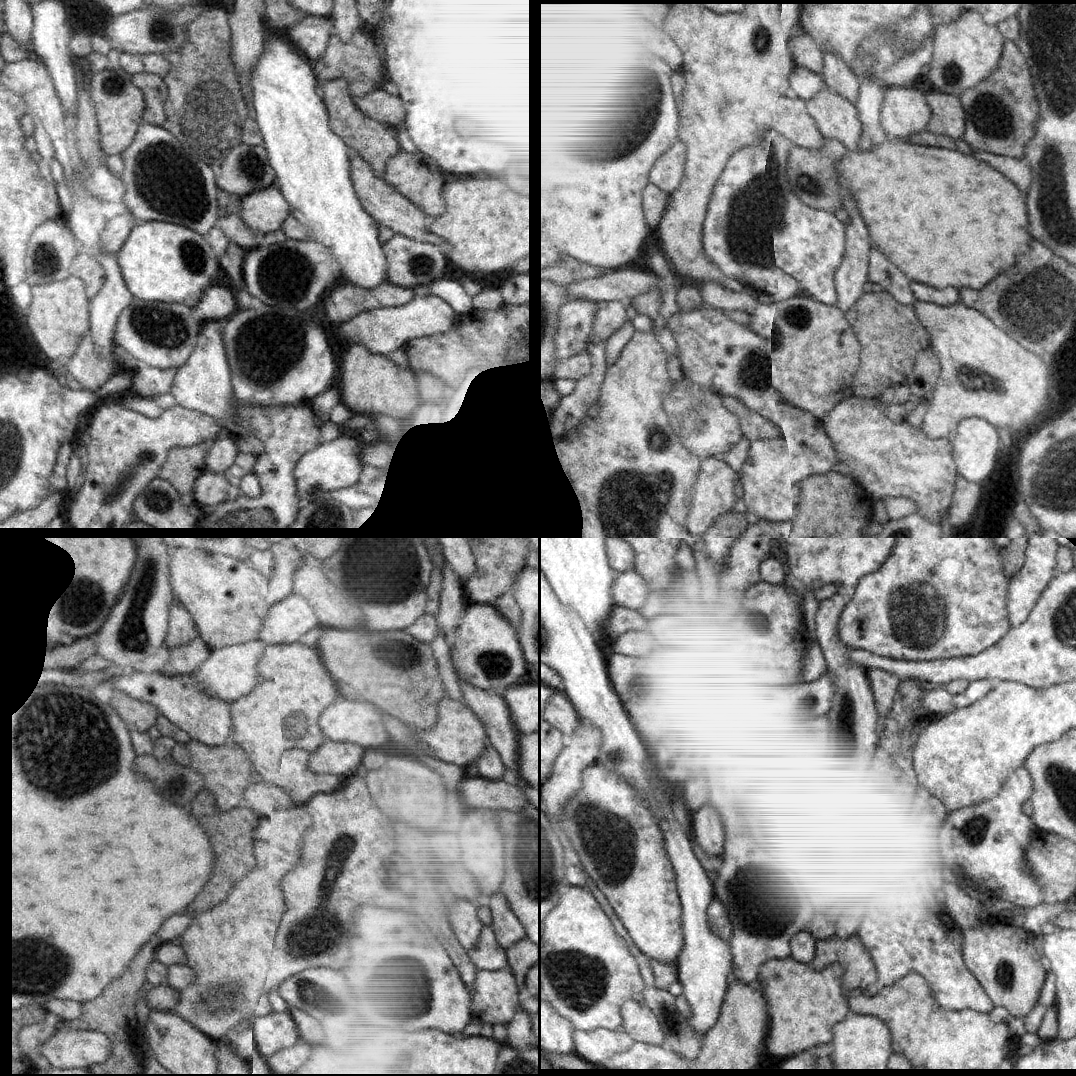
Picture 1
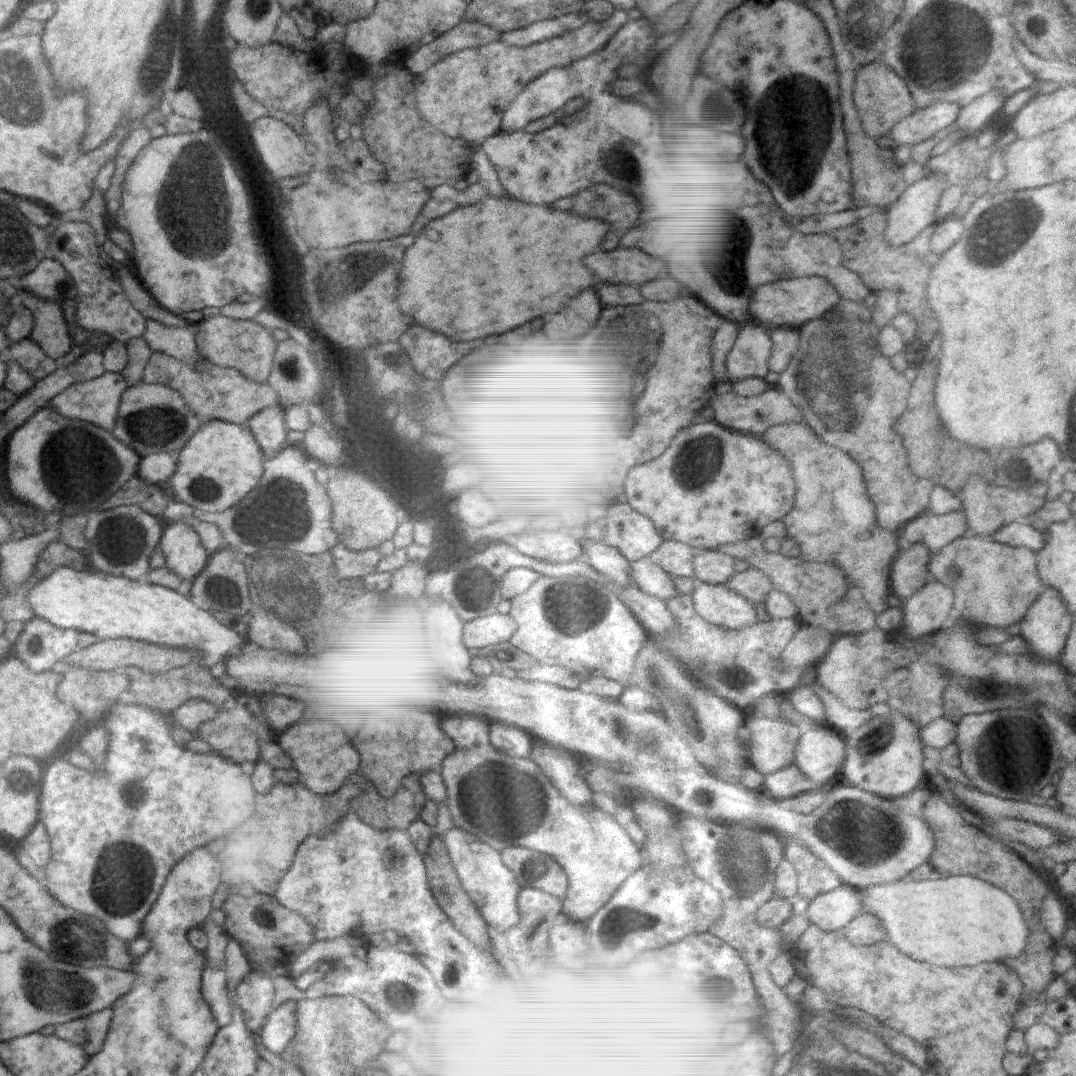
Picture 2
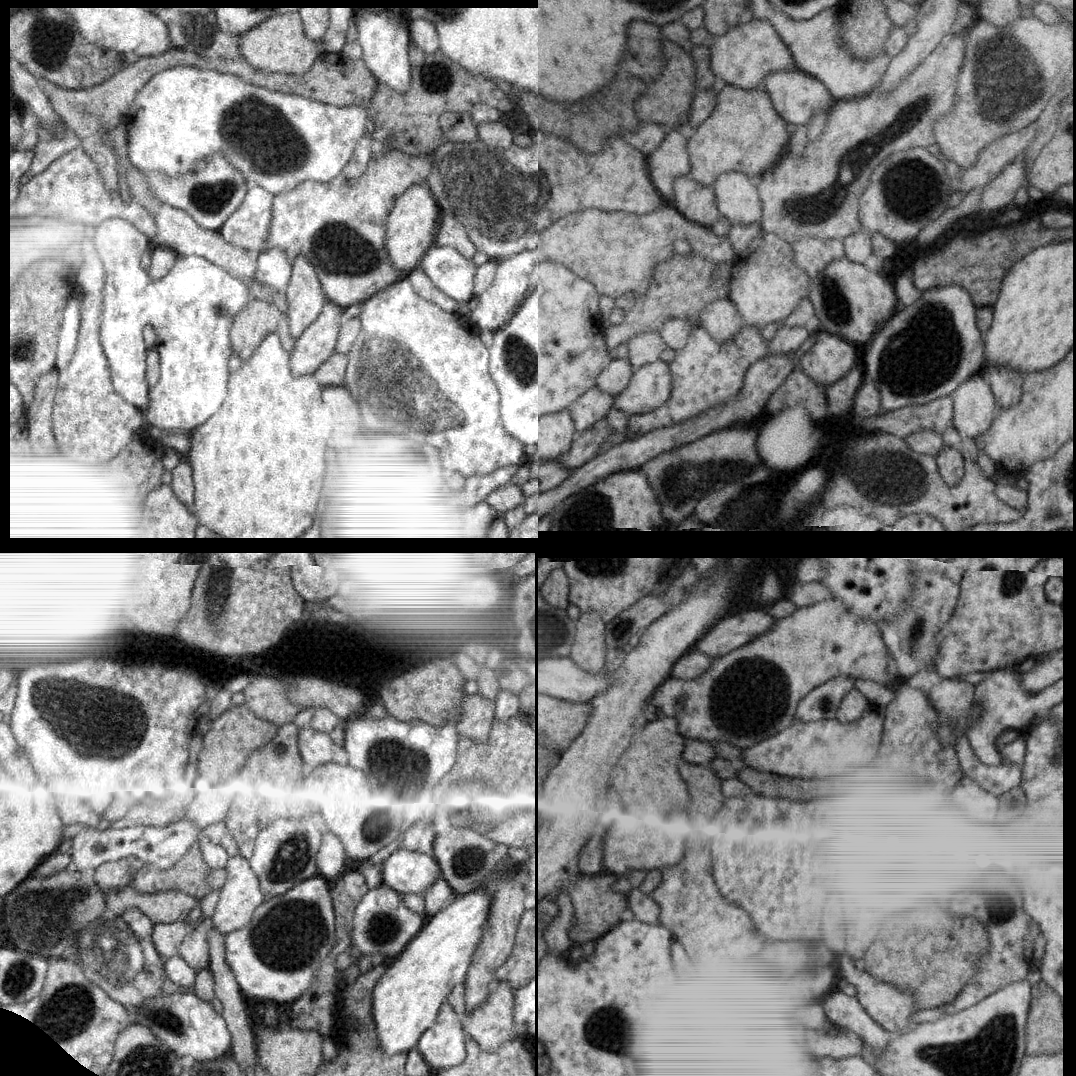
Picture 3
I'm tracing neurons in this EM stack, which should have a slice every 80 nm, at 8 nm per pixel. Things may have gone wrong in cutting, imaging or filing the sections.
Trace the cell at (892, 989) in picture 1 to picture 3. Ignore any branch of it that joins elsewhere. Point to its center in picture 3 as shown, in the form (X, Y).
(719, 934)

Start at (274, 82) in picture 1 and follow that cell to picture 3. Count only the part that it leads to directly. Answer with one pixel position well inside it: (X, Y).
(409, 999)

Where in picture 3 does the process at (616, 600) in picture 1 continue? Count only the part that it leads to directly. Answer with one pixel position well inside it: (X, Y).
(974, 407)

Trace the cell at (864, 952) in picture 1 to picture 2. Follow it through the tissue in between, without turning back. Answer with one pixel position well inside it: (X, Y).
(398, 812)

